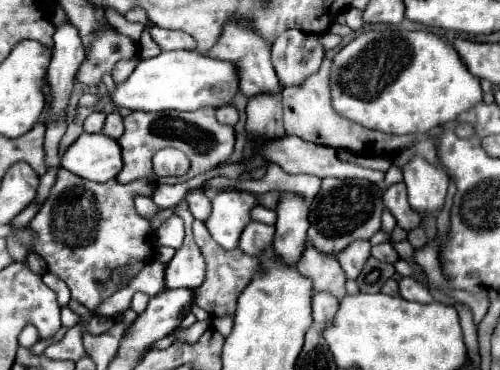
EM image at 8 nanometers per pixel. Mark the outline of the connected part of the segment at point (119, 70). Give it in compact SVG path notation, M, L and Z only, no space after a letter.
M136 58L126 60L126 62L120 62L120 64L114 68L114 72L112 72L114 82L118 82L118 84L126 82L126 78L132 74L132 70L134 70L134 68L136 68Z

